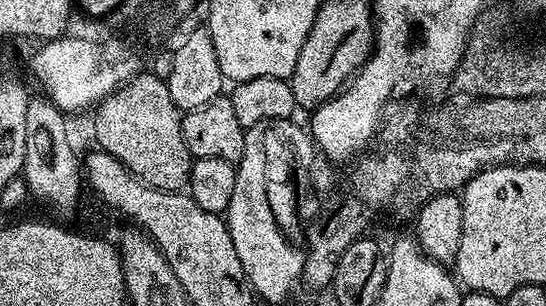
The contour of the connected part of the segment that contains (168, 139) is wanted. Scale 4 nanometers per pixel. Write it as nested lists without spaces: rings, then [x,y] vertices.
[[[141,72],[100,101],[95,114],[95,145],[114,156],[138,181],[154,190],[180,192],[187,187],[194,159],[182,136],[182,111],[170,100],[165,79]]]

